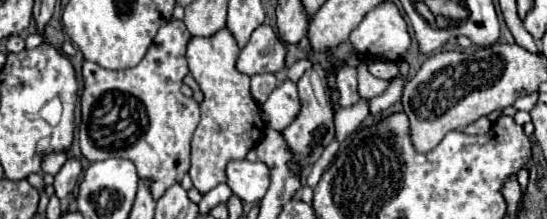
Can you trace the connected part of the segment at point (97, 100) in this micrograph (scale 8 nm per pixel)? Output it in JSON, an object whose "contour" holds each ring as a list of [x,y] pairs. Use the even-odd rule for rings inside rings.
{"contour":[[[179,19],[163,25],[145,57],[131,69],[109,71],[93,61],[83,63],[83,121],[79,127],[81,153],[89,161],[103,161],[109,157],[123,157],[135,163],[141,179],[149,181],[149,191],[157,201],[171,185],[183,179],[189,171],[189,143],[199,123],[199,103],[181,93],[183,77],[189,73],[185,51],[191,33]],[[121,109],[141,111],[141,121],[131,121],[125,129],[117,129]]]}

